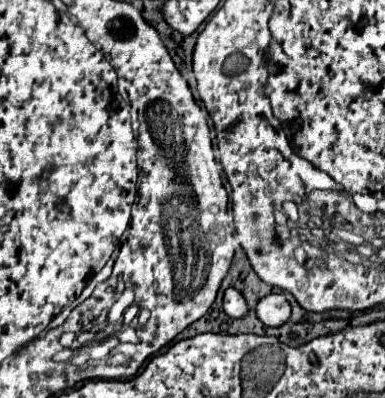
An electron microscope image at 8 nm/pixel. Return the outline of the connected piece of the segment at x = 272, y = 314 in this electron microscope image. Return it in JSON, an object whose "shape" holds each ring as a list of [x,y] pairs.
{"shape":[[[273,293],[263,297],[257,303],[257,317],[263,321],[267,327],[279,327],[289,321],[291,317],[291,305],[281,293]]]}

